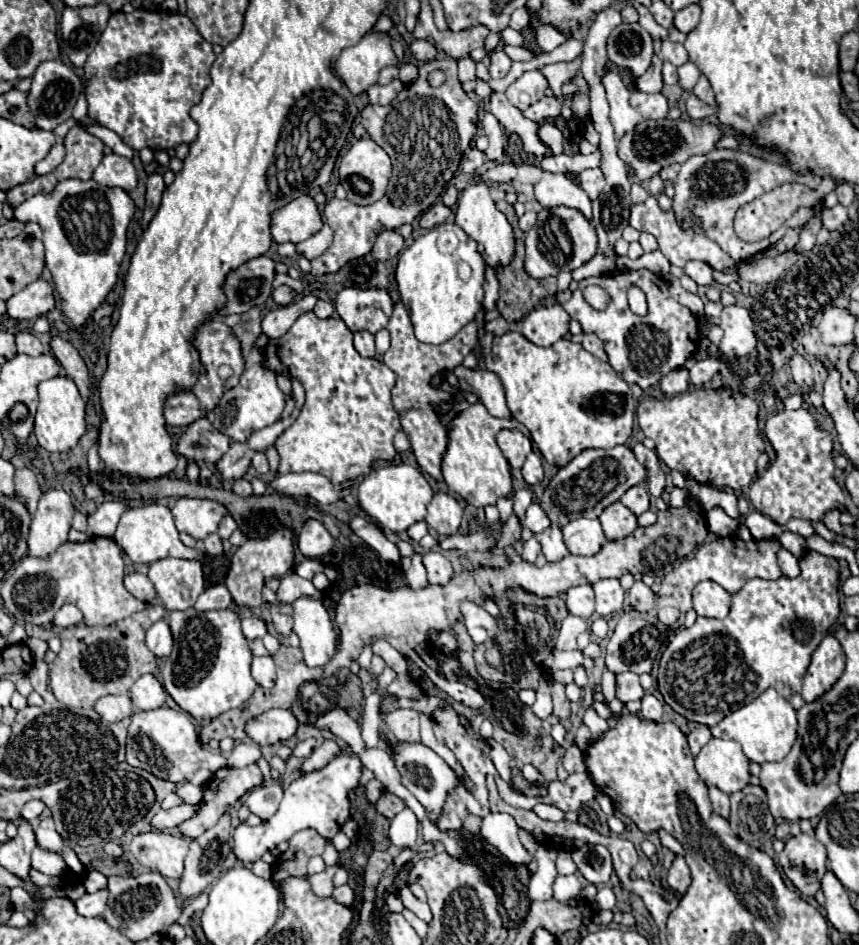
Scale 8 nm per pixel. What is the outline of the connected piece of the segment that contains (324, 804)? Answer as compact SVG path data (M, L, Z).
M338 755L324 769L300 775L284 789L284 799L278 811L268 821L262 821L256 827L248 827L246 823L240 823L234 829L232 855L236 857L238 863L250 865L258 861L268 849L278 847L282 841L288 841L296 831L302 831L308 827L316 829L322 837L332 839L340 831L342 823L350 817L350 803L346 803L346 799L348 799L348 793L354 787L358 787L360 775L362 775L362 763L356 755Z

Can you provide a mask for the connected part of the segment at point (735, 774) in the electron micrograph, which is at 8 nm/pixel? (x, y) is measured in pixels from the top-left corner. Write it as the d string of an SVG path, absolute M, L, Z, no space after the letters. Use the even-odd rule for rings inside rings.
M710 739L702 751L696 757L696 771L704 779L706 785L716 785L724 793L736 793L744 789L750 783L750 773L748 773L748 757L742 753L740 743L728 741L728 739Z

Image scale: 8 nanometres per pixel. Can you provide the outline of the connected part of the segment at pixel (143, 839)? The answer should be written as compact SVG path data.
M148 831L132 839L130 853L142 867L158 871L164 877L178 879L184 869L188 841L182 835L166 831Z

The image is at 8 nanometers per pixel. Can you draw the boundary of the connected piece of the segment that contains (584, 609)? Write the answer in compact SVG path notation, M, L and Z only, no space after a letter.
M576 585L566 591L566 607L572 615L590 619L594 615L594 593L590 585Z

